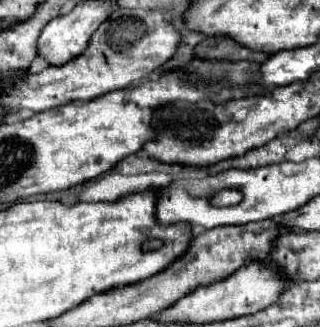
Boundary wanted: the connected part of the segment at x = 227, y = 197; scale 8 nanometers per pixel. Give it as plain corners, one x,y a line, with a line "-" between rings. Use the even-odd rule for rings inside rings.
220,190
214,198
212,204
214,206
234,206
242,200
242,194
238,190

